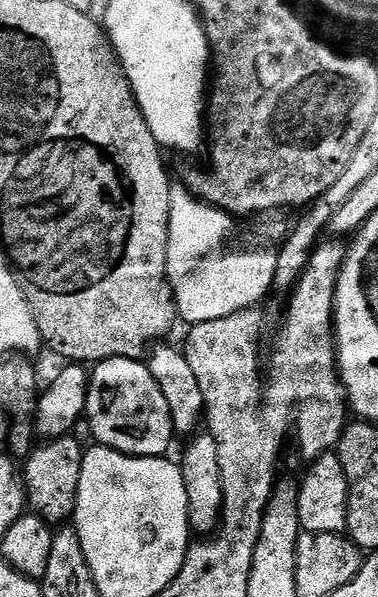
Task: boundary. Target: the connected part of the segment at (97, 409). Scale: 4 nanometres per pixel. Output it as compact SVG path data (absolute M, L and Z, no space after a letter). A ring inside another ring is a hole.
M110 358L98 363L91 370L91 386L87 389L86 421L91 423L91 436L98 445L110 446L123 454L134 454L137 458L158 458L166 455L173 439L173 427L169 416L169 404L157 388L150 369L142 361L133 358Z

